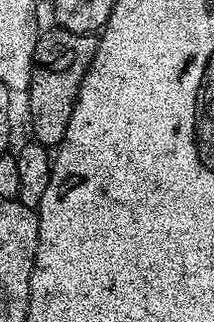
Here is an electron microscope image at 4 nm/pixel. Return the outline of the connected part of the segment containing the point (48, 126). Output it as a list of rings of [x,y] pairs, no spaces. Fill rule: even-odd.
[[[46,30],[39,36],[32,59],[32,80],[26,92],[32,106],[32,135],[35,142],[49,149],[59,148],[70,125],[70,113],[78,97],[78,89],[96,56],[96,35]]]

